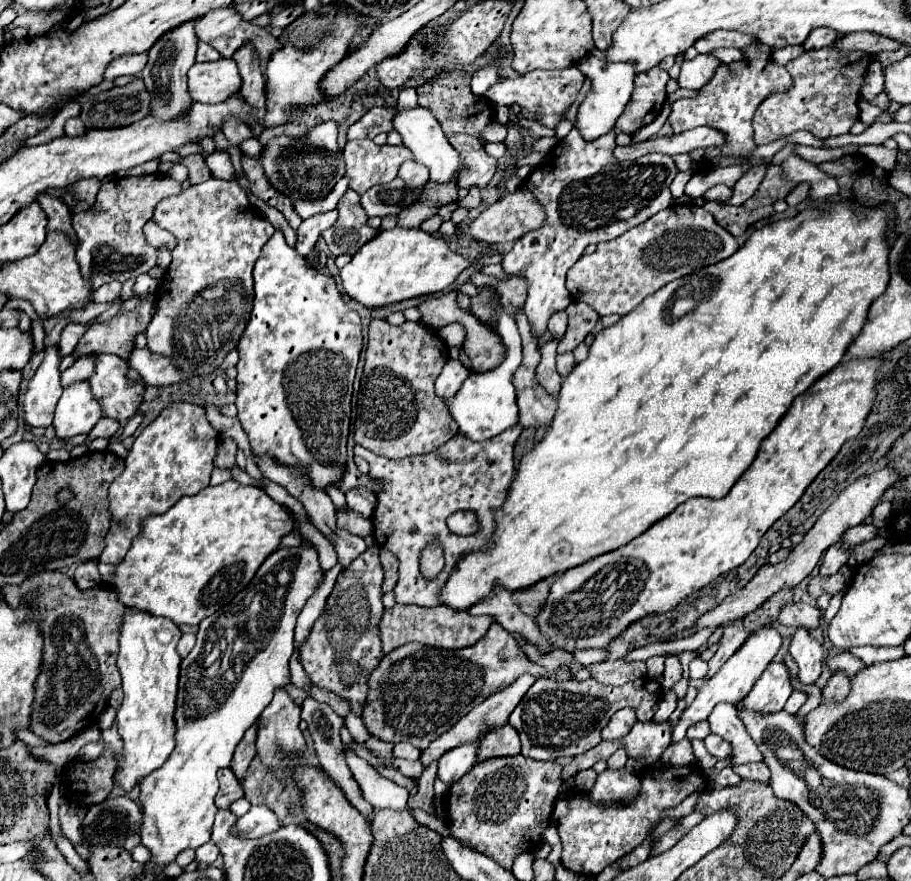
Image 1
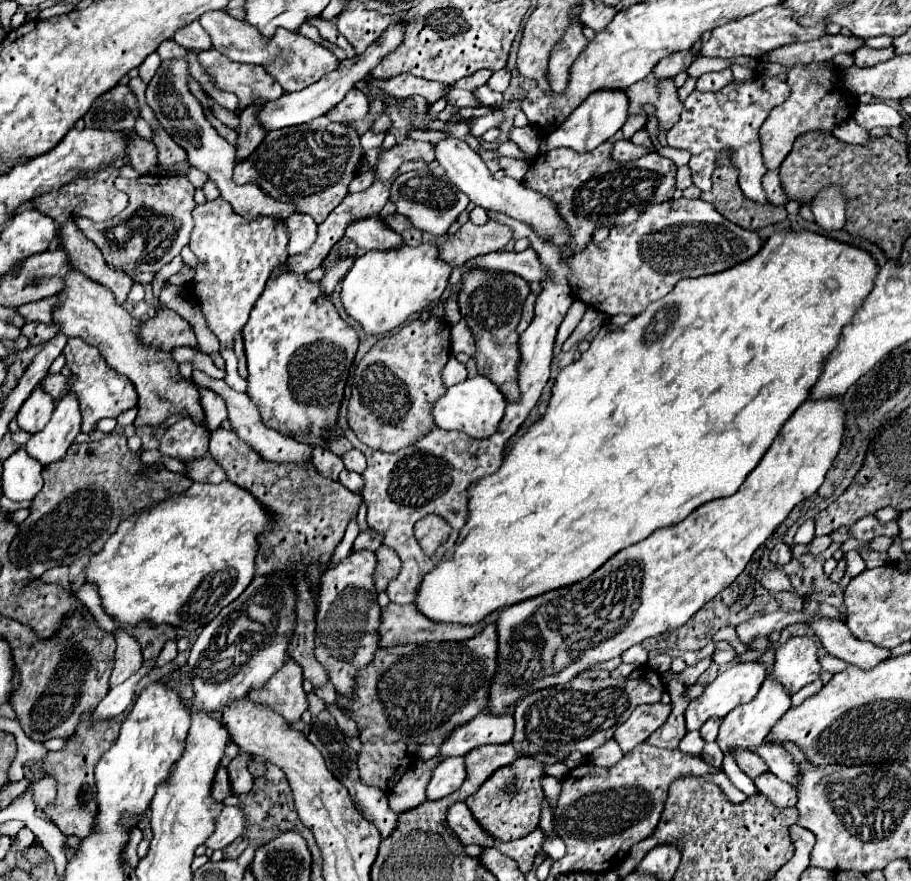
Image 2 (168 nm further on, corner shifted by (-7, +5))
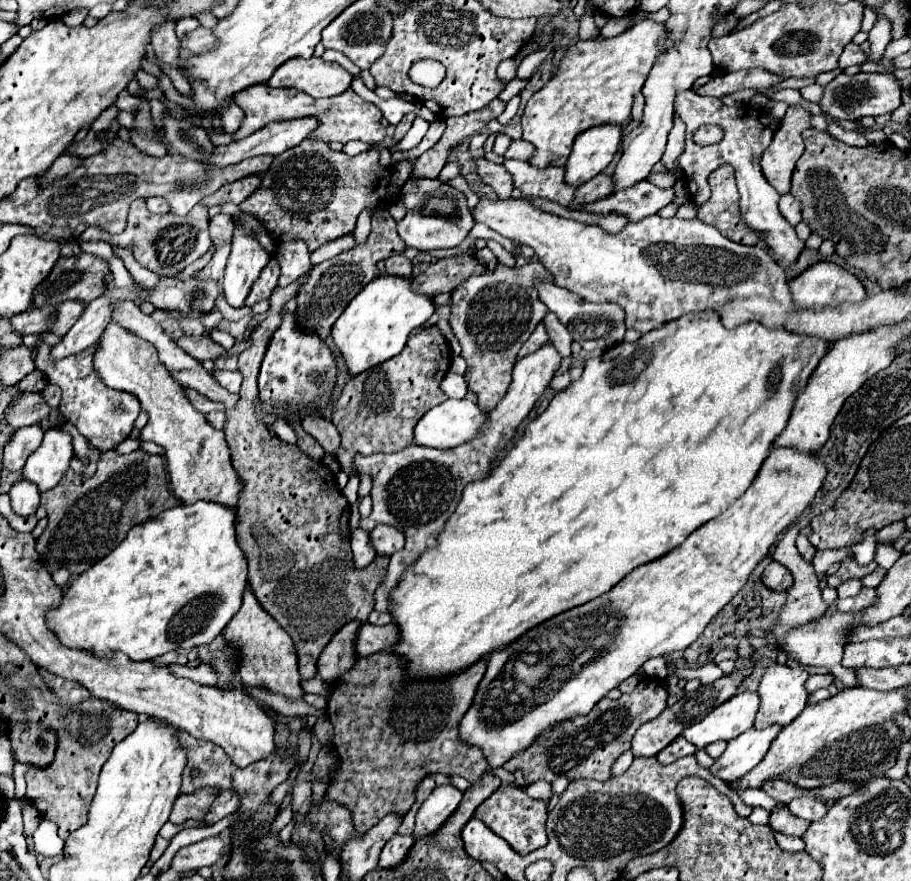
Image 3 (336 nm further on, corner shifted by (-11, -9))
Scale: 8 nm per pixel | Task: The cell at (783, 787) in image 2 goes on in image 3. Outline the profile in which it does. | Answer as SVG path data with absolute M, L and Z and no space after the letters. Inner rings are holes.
M788 806L770 814L770 828L776 832L782 832L782 834L788 834L788 836L802 838L804 832L808 830L808 826L810 824L806 820L796 820L796 816L792 816L788 812Z

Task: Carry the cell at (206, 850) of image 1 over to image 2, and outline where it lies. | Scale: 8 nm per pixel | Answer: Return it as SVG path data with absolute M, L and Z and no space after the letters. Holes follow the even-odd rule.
M226 806L216 822L216 830L212 838L208 838L206 846L212 850L224 850L236 838L244 836L246 830L246 814L238 806Z

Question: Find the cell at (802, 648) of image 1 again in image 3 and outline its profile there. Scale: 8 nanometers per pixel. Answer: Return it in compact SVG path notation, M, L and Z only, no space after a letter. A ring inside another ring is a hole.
M772 664L766 668L760 686L758 686L758 696L760 696L760 710L754 720L754 728L768 728L772 724L786 726L790 724L806 706L808 702L808 692L804 690L804 682L808 678L808 672L802 666L780 666Z

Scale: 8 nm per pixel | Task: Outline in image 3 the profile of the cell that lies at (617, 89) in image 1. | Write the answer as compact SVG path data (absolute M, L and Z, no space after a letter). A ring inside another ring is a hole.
M610 124L582 132L564 164L564 182L570 186L582 186L600 174L612 162L620 138L620 126Z

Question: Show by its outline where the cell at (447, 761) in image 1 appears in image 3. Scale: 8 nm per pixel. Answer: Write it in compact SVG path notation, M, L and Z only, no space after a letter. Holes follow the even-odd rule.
M452 784L436 788L416 814L416 828L412 832L414 840L426 838L438 832L440 826L454 814L460 800L462 800L462 792Z

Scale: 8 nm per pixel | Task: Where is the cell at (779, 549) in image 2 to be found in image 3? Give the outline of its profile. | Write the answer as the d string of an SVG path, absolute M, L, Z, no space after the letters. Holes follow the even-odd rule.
M770 562L762 572L762 582L772 592L784 592L788 588L788 570L778 562Z

